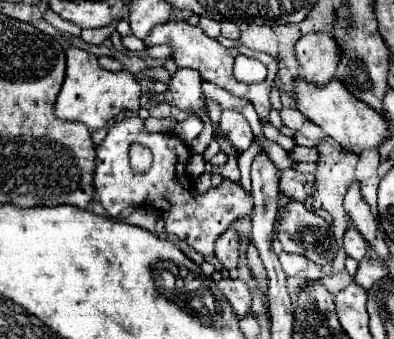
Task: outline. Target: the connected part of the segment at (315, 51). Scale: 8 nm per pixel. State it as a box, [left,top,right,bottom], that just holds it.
[296,33,340,85]

